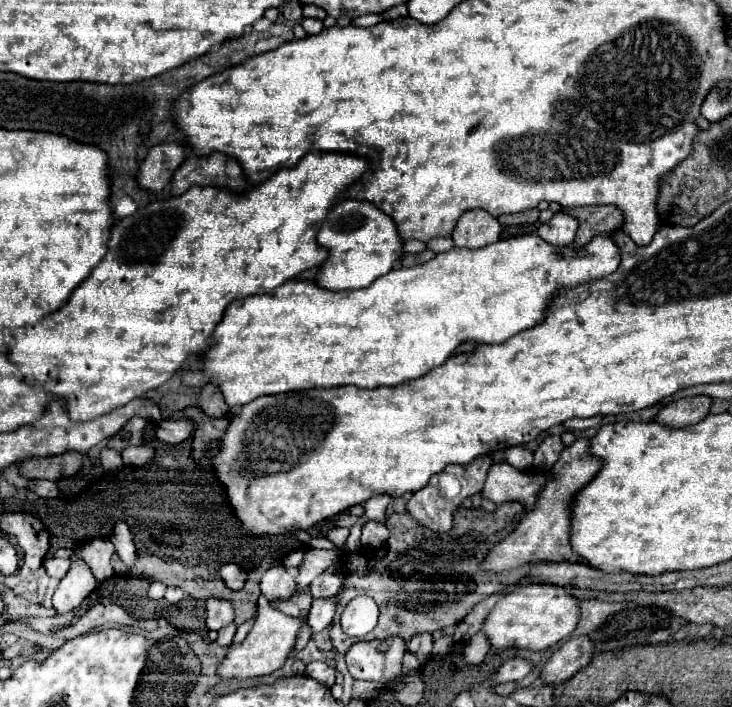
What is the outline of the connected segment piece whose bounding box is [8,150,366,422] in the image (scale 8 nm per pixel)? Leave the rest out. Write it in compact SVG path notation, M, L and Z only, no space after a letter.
M308 152L294 168L284 168L280 172L276 172L274 176L270 176L266 182L254 186L248 194L230 194L226 190L220 188L212 188L212 186L192 186L188 192L184 192L178 198L168 198L164 202L152 202L140 210L136 210L134 214L130 214L128 218L120 218L112 224L110 228L110 240L108 240L108 254L104 256L104 260L92 270L92 274L86 278L86 282L82 282L80 286L76 286L76 290L70 294L68 302L44 316L42 320L38 320L36 324L28 324L24 328L20 328L14 336L12 342L8 342L8 354L12 356L14 362L14 374L20 380L30 380L34 384L40 384L48 394L58 396L62 400L66 400L64 408L70 416L72 422L86 422L86 420L94 420L118 406L128 404L134 398L140 398L142 394L146 394L148 390L154 390L158 386L162 386L166 380L172 378L172 374L186 362L190 360L190 356L200 356L206 348L208 348L208 338L212 336L214 328L218 326L218 322L222 320L224 308L238 298L244 296L252 296L252 294L264 294L270 292L274 288L278 288L280 284L284 284L286 280L294 278L296 274L316 268L320 266L326 256L328 250L324 252L324 248L318 246L316 242L316 230L322 224L322 220L328 216L330 208L344 196L346 188L356 182L356 178L360 178L366 170L366 160L354 154L340 154L340 152Z

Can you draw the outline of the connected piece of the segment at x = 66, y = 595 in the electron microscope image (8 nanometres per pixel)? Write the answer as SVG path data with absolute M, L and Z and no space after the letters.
M74 560L68 576L60 580L60 584L52 596L56 614L68 614L68 612L76 610L94 588L96 588L96 580L94 580L90 568L84 562Z

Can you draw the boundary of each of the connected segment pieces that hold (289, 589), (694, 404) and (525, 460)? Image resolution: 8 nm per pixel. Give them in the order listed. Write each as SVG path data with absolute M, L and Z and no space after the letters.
M274 566L260 578L260 590L268 602L288 600L298 590L298 582L286 572L284 566Z
M690 396L690 398L680 398L672 404L668 404L666 408L660 410L656 422L662 422L666 426L676 426L676 428L684 428L690 424L700 422L712 406L712 398L710 396Z
M510 446L504 456L506 456L506 462L508 462L510 466L518 468L518 470L530 470L530 468L532 468L534 454L532 454L528 448L524 448L524 446L514 446L514 448Z

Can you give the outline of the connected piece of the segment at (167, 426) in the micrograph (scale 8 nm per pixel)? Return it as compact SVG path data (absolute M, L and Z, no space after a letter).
M185 417L177 420L162 420L156 438L166 444L175 445L189 438L193 430L193 422Z

